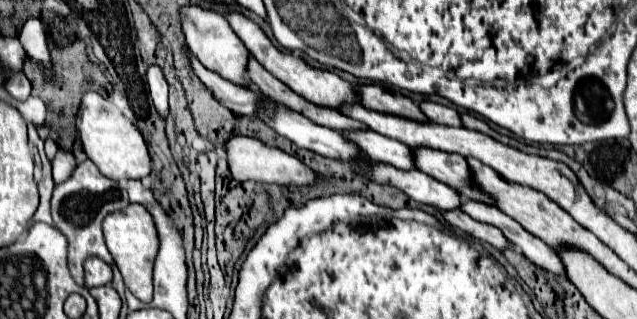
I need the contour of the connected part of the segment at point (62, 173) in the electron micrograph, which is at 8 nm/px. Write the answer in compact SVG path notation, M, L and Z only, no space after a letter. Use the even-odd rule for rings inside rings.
M58 149L54 161L52 161L52 176L55 185L62 183L72 175L77 163L72 151Z

